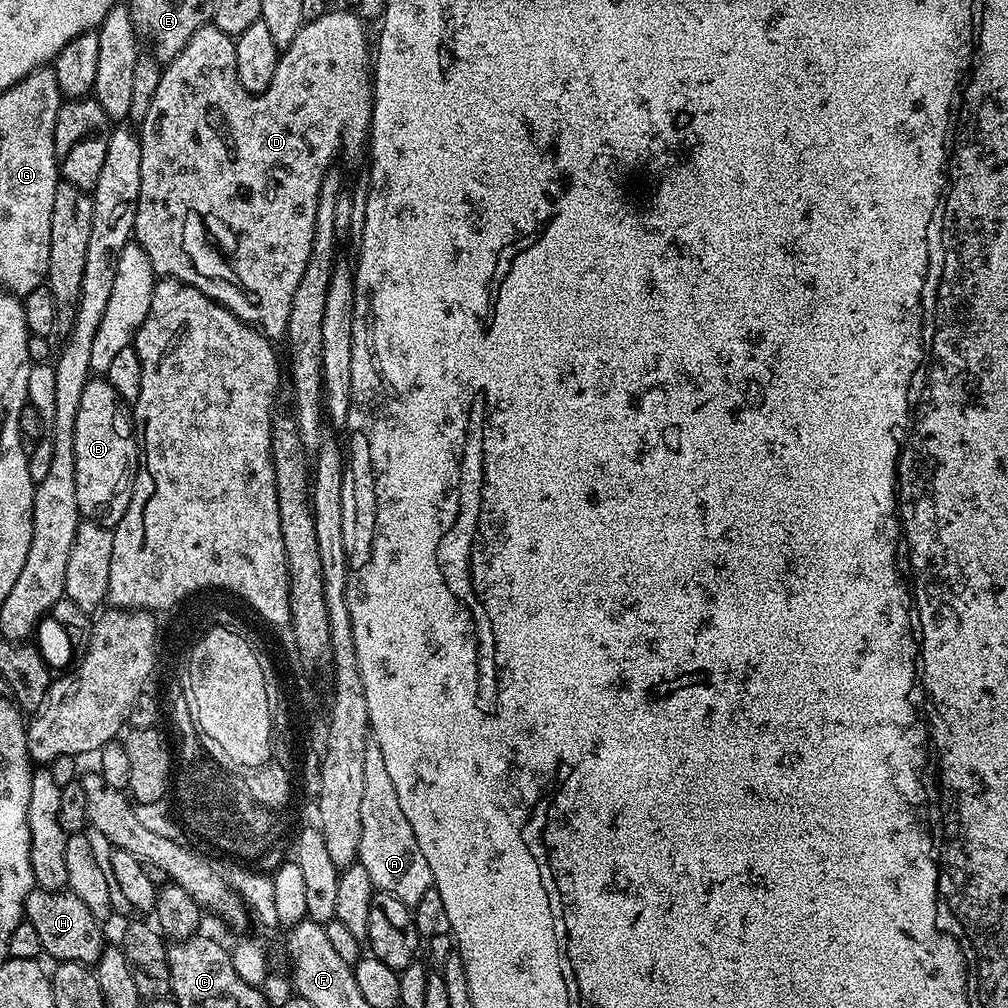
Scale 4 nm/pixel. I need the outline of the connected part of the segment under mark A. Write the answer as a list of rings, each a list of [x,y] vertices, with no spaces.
[[[371,738],[366,742],[366,759],[362,771],[362,838],[358,863],[366,866],[376,892],[385,892],[398,898],[398,902],[414,906],[422,894],[426,894],[426,890],[434,887],[430,866],[422,850],[418,850],[418,838],[414,838],[414,830],[410,830],[406,814],[402,814],[394,782],[382,758],[382,750],[378,750],[378,742]]]

